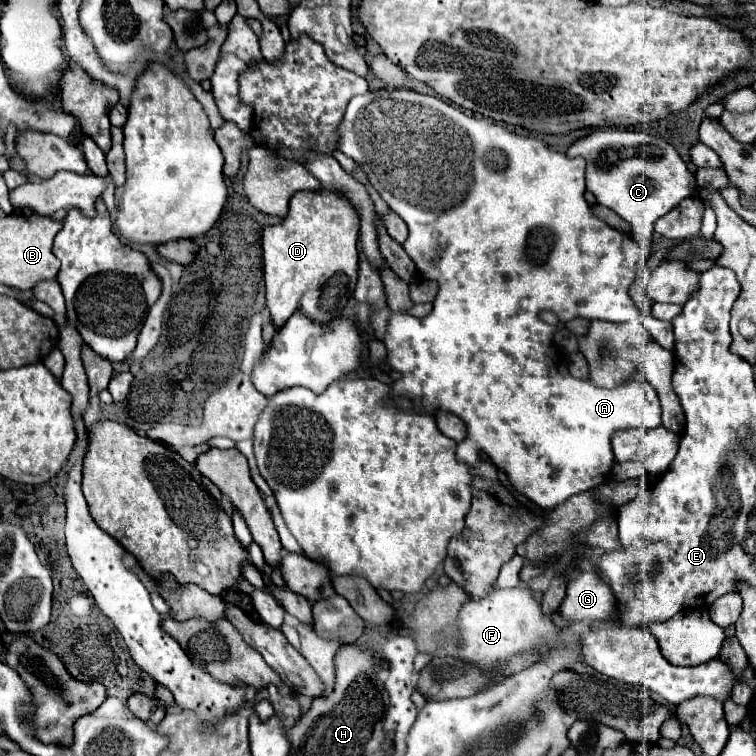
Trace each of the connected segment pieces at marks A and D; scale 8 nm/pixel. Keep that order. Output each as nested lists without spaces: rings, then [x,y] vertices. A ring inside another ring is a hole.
[[[379,90],[379,92],[367,92],[365,96],[353,98],[347,106],[347,112],[337,132],[339,132],[337,148],[365,168],[371,186],[379,192],[379,196],[387,202],[387,206],[397,216],[401,216],[403,222],[407,224],[409,238],[403,244],[403,250],[415,262],[419,274],[425,280],[433,280],[439,284],[437,296],[433,300],[433,312],[429,316],[407,318],[407,314],[403,312],[391,312],[387,320],[387,330],[383,336],[383,344],[387,348],[387,364],[391,370],[397,370],[401,378],[391,384],[391,392],[385,398],[385,404],[395,404],[395,398],[405,398],[413,404],[413,410],[421,414],[433,416],[435,412],[451,412],[459,416],[467,426],[467,436],[463,438],[463,442],[457,444],[457,460],[465,462],[469,468],[475,468],[479,462],[495,464],[497,470],[507,478],[511,488],[523,494],[525,498],[529,498],[531,502],[535,502],[539,508],[555,508],[563,504],[565,500],[569,500],[571,496],[587,492],[607,482],[609,472],[615,464],[615,456],[611,452],[611,436],[619,430],[661,426],[661,404],[659,404],[659,396],[655,388],[647,380],[643,382],[629,380],[615,388],[597,388],[589,380],[573,378],[567,370],[567,362],[559,358],[553,346],[553,334],[557,328],[539,318],[539,314],[545,310],[553,312],[561,322],[569,322],[573,318],[585,318],[585,320],[605,320],[605,322],[623,324],[623,322],[635,322],[639,316],[639,308],[635,308],[629,288],[631,288],[631,282],[635,280],[635,274],[641,262],[641,250],[635,244],[633,236],[619,232],[593,216],[589,204],[585,202],[585,160],[567,158],[565,154],[549,150],[537,138],[513,134],[501,124],[467,116],[459,108],[439,98],[425,96],[421,92],[411,92],[411,90]]]
[[[297,192],[293,194],[291,202],[289,202],[289,214],[285,216],[285,220],[281,224],[275,224],[275,226],[267,226],[263,230],[263,272],[265,272],[265,286],[267,286],[267,292],[265,292],[265,306],[267,310],[271,312],[271,322],[275,326],[275,330],[281,330],[283,324],[297,312],[301,310],[309,320],[317,322],[317,324],[329,324],[333,318],[339,318],[349,302],[349,294],[353,294],[355,290],[355,284],[357,284],[357,270],[359,270],[359,258],[357,258],[357,238],[359,238],[359,216],[357,212],[353,210],[353,206],[341,196],[341,194],[335,194],[335,192]]]

